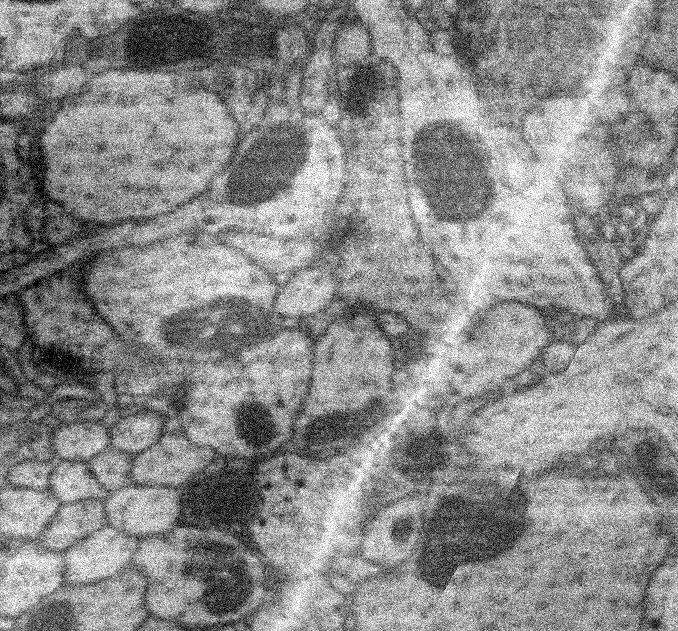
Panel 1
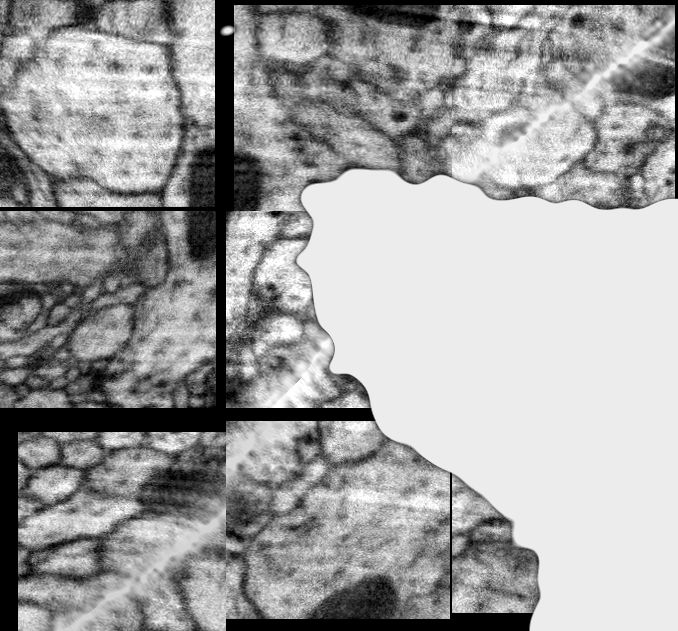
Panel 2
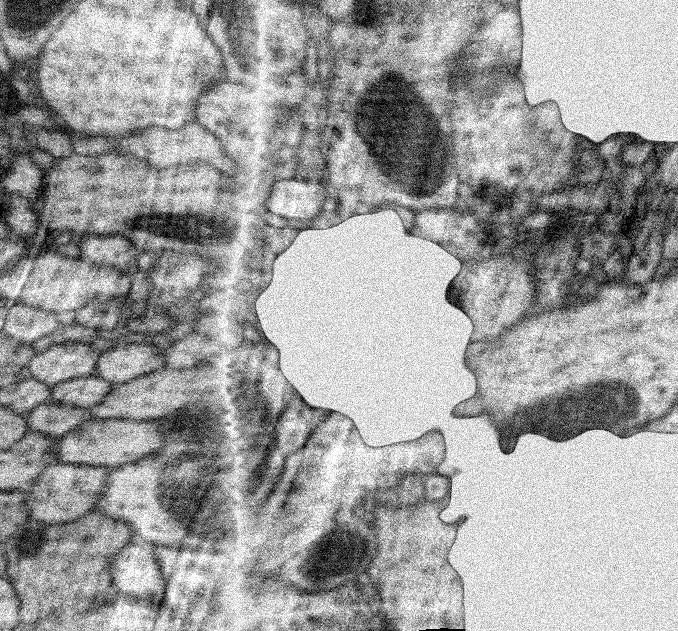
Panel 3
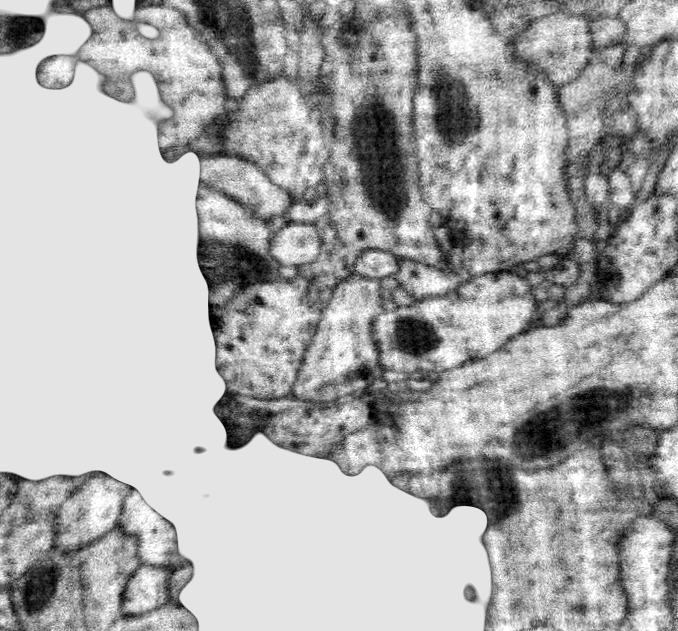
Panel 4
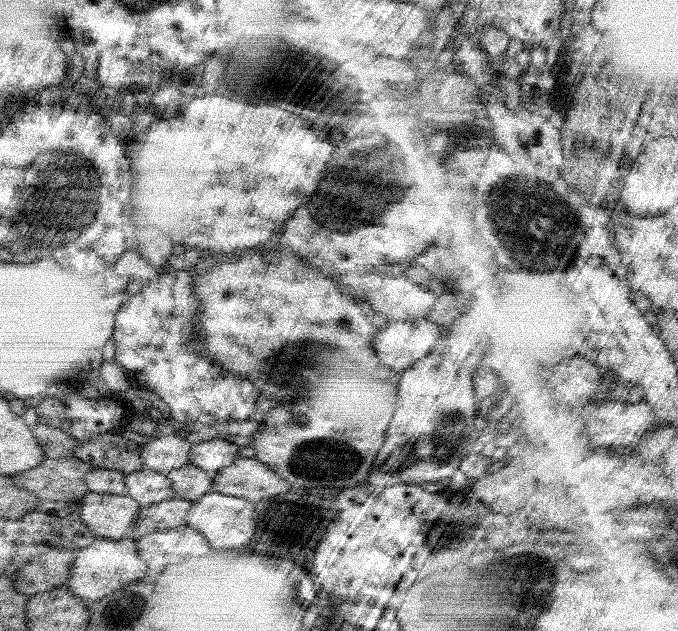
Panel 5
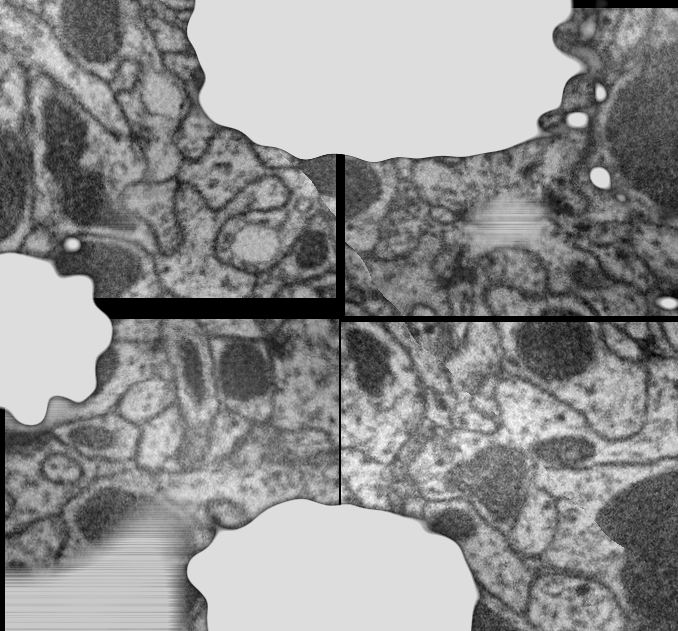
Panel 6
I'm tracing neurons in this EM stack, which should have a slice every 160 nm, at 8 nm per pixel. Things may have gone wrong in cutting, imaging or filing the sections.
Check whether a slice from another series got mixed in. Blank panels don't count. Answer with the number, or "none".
6

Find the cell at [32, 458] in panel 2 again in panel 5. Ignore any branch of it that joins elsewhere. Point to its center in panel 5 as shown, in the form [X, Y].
[101, 480]

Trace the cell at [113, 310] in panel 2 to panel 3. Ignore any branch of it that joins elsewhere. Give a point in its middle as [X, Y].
[47, 280]

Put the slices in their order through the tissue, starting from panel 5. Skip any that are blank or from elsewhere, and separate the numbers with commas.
5, 1, 4, 3, 2

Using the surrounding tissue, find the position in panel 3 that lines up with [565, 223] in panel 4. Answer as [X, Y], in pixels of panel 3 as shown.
[595, 189]

